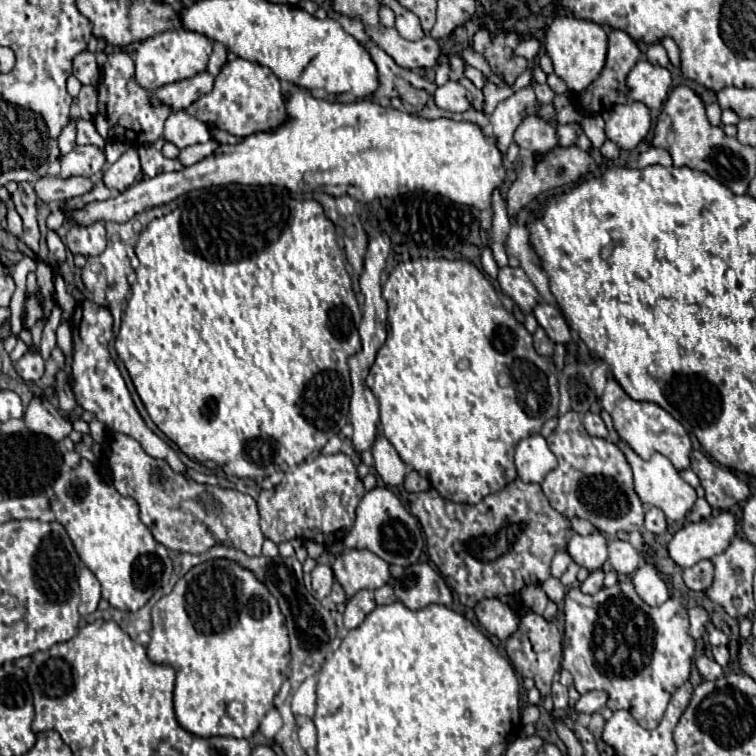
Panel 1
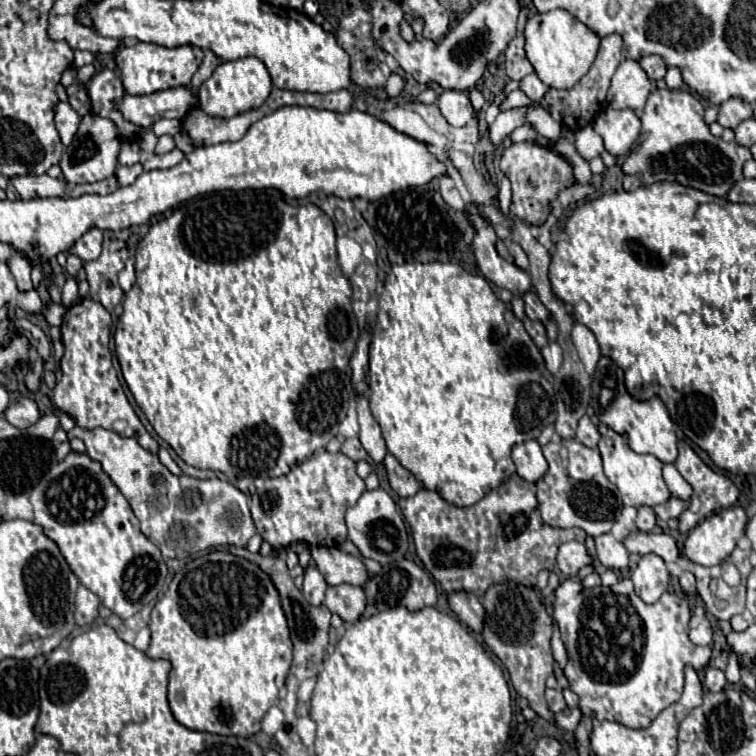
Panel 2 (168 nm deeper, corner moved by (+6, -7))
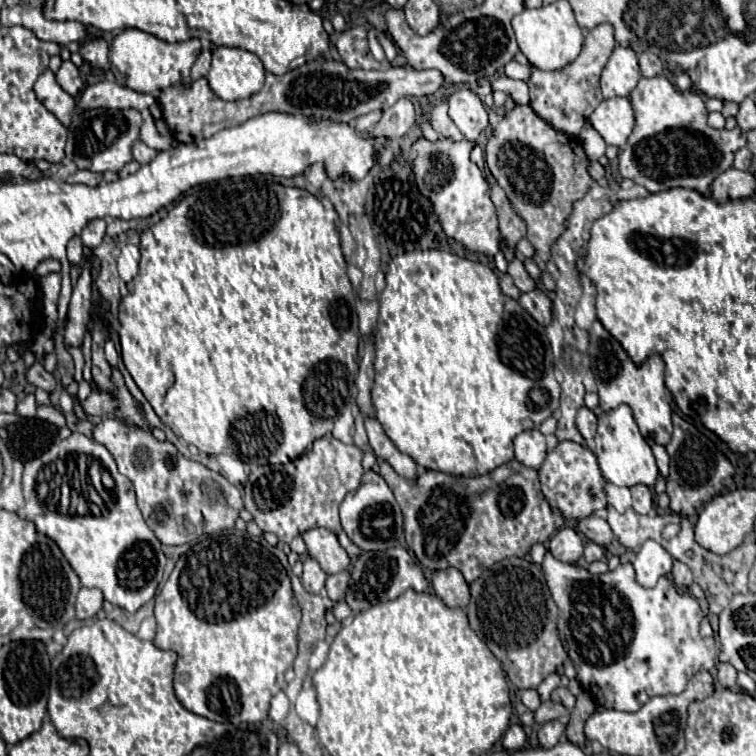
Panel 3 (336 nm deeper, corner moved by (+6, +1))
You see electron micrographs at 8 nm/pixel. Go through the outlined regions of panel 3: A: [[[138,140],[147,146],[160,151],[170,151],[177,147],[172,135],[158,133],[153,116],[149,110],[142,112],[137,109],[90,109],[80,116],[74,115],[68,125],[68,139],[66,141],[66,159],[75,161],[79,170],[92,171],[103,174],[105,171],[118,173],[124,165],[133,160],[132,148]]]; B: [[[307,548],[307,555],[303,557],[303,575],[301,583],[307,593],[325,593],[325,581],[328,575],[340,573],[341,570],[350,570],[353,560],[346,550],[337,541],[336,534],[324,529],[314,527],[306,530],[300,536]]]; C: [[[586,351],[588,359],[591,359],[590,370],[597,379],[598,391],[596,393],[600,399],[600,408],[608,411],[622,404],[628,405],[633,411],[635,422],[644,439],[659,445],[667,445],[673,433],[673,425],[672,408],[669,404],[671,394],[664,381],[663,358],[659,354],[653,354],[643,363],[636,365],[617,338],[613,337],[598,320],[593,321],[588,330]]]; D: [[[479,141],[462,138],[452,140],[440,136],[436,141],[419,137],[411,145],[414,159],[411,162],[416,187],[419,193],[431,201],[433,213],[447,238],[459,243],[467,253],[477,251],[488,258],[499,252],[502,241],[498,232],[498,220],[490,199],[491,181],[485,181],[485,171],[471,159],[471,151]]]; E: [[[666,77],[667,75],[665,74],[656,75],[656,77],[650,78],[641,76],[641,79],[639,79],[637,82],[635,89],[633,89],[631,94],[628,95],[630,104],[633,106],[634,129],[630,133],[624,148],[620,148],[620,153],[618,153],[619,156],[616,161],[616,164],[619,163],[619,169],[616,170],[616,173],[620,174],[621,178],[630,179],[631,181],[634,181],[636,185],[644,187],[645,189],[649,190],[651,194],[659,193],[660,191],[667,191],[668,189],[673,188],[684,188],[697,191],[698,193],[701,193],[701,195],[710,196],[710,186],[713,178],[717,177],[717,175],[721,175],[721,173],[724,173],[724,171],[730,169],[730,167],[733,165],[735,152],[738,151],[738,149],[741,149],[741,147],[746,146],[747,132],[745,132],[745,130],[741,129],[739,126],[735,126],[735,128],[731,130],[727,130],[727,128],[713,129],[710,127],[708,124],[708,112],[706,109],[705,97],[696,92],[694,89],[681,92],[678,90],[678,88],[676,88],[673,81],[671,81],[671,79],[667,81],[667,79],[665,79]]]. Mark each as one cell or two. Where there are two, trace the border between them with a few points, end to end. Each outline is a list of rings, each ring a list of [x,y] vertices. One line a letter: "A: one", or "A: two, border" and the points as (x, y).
A: two, border (142, 112), (142, 124), (139, 130), (140, 139)
B: two, border (307, 555), (310, 555), (328, 574)
C: one
D: one
E: one

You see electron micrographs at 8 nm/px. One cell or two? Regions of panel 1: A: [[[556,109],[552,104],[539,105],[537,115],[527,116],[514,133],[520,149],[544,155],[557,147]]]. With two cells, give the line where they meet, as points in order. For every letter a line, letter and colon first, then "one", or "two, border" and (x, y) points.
A: one

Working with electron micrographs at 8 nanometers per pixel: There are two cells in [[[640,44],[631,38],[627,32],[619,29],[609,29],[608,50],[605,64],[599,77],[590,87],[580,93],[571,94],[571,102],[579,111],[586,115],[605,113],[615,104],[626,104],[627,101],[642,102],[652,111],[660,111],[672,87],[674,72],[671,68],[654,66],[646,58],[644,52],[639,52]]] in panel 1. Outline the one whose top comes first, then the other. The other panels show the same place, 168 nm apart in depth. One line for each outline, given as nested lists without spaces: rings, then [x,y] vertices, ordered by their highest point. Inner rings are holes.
[[[609,29],[608,31],[608,50],[605,64],[601,69],[599,77],[591,83],[590,87],[580,93],[571,94],[571,102],[578,107],[579,111],[586,115],[605,113],[613,108],[615,104],[626,104],[626,78],[635,63],[642,58],[644,52],[639,52],[640,44],[631,38],[627,32],[619,29]]]
[[[642,57],[631,68],[626,78],[628,101],[642,102],[652,111],[660,111],[672,87],[671,68],[654,66]]]

